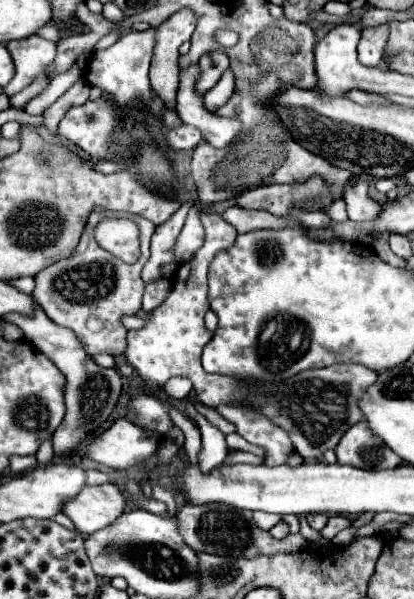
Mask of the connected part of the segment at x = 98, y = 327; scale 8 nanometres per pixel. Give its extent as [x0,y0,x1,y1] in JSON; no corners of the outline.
[33,212,155,356]

